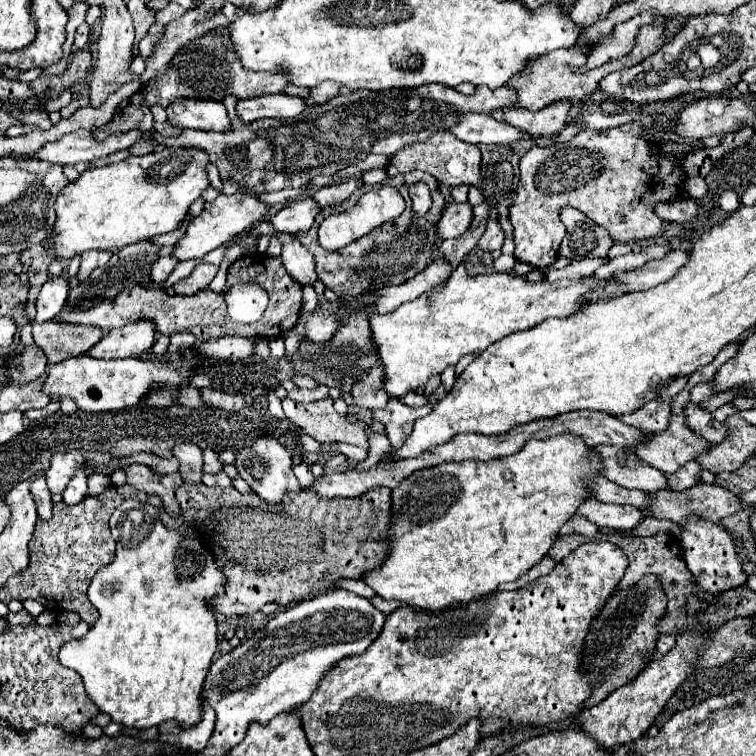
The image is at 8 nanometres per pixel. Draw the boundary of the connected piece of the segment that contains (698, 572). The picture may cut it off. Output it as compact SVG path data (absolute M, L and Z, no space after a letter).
M691 519L683 525L683 533L679 535L683 545L683 555L689 571L693 573L697 587L703 593L719 593L729 591L735 587L741 587L747 579L747 575L741 569L741 559L737 555L737 547L733 539L725 533L723 527L703 521L703 519Z

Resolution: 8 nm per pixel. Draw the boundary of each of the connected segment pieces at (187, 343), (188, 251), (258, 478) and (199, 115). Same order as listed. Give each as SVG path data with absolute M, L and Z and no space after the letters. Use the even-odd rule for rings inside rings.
M177 333L170 337L170 345L168 347L169 353L176 353L179 349L185 347L192 347L196 344L197 339L191 333Z
M235 193L235 195L219 195L215 201L205 203L205 209L199 217L195 217L189 227L185 237L177 243L173 257L185 261L185 259L197 259L203 257L205 253L217 249L219 245L231 241L235 235L243 233L245 229L249 229L253 223L257 223L259 219L263 219L269 213L269 205L263 203L255 193Z
M261 437L251 447L241 449L237 453L235 467L237 467L239 475L253 487L253 491L269 505L279 505L283 501L283 495L301 491L301 485L299 485L297 477L293 475L293 469L291 469L289 451L283 445L279 445L275 439L271 439L271 437Z
M175 99L165 111L169 121L181 129L201 129L201 131L231 129L231 119L221 101Z

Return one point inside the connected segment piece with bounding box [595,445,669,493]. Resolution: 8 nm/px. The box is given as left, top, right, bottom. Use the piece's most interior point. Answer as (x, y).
(622, 466)

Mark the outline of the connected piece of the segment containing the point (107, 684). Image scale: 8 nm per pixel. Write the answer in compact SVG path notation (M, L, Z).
M135 499L123 501L111 515L111 533L113 533L113 539L117 543L115 559L109 565L105 565L93 577L93 581L89 585L89 591L87 591L89 601L99 611L99 619L83 639L73 639L73 641L69 641L61 647L59 661L63 663L63 667L75 669L81 675L89 699L99 707L99 711L105 711L115 723L121 723L125 727L145 727L145 729L149 729L149 727L159 725L167 719L177 719L179 723L195 725L201 719L201 691L203 691L203 683L205 683L205 677L207 677L207 669L211 667L213 655L217 651L217 623L215 623L215 615L209 607L209 601L217 595L223 595L225 585L227 585L227 577L223 575L223 569L215 563L215 553L211 551L209 539L207 539L207 535L203 535L203 531L191 527L189 523L185 523L177 529L167 529L163 525L161 517L159 517L159 511L155 507L151 507L151 503L143 503L143 501L135 501Z

